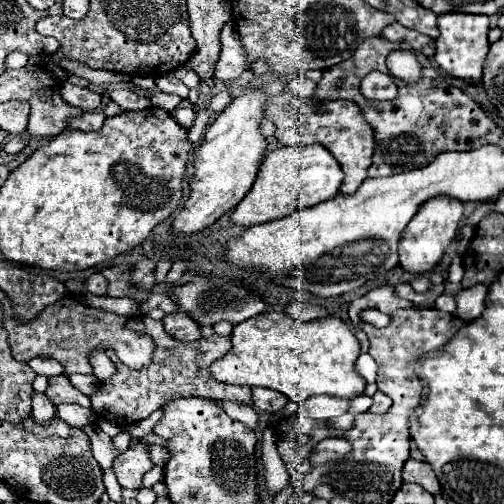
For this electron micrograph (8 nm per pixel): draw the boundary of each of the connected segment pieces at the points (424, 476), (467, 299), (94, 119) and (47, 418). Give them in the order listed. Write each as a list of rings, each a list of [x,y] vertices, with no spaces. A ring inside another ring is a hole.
[[[408,459],[404,469],[402,469],[402,477],[404,481],[412,481],[412,483],[418,483],[422,485],[426,491],[432,491],[432,493],[440,493],[440,485],[428,485],[428,475],[434,475],[432,467],[424,461],[414,461],[414,459]]]
[[[484,283],[462,289],[456,295],[456,303],[458,303],[456,317],[464,319],[464,321],[474,321],[476,317],[480,317],[482,311],[484,311],[486,295],[488,295],[488,285],[484,285]]]
[[[96,111],[96,113],[86,113],[82,115],[80,119],[72,119],[70,127],[74,129],[82,129],[82,131],[92,131],[92,129],[100,129],[102,123],[104,123],[106,115],[102,111]]]
[[[34,391],[34,411],[32,411],[32,417],[36,423],[40,423],[42,427],[46,427],[56,415],[56,407],[46,399],[44,393],[36,393]]]

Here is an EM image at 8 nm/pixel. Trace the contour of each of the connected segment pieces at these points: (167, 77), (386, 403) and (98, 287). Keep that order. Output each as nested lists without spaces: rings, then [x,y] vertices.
[[[164,73],[164,75],[156,77],[154,81],[156,81],[156,87],[158,87],[160,91],[164,91],[164,93],[176,93],[176,95],[180,95],[182,99],[188,97],[188,87],[186,87],[180,79],[176,79],[174,73]]]
[[[376,391],[372,399],[374,399],[374,405],[370,407],[370,411],[372,411],[372,413],[384,413],[384,411],[388,411],[388,409],[390,409],[390,405],[392,405],[390,397],[388,397],[388,395],[384,395],[382,391]]]
[[[94,273],[94,275],[86,281],[86,289],[88,289],[90,293],[94,293],[94,295],[104,295],[106,289],[108,289],[108,281],[104,279],[104,275]]]

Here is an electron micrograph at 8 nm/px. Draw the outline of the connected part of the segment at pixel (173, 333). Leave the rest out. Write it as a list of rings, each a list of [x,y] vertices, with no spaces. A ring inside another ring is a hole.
[[[182,311],[170,313],[162,319],[164,329],[170,337],[178,339],[178,341],[196,341],[200,339],[200,327],[198,323],[194,323],[192,319],[188,319],[188,315],[184,315]]]

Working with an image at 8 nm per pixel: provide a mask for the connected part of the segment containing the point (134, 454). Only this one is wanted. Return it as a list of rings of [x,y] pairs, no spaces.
[[[136,443],[132,449],[128,449],[126,453],[118,455],[114,459],[112,471],[118,477],[120,487],[128,487],[128,489],[140,489],[142,483],[142,475],[152,467],[150,459],[148,459],[148,451],[144,443]]]

